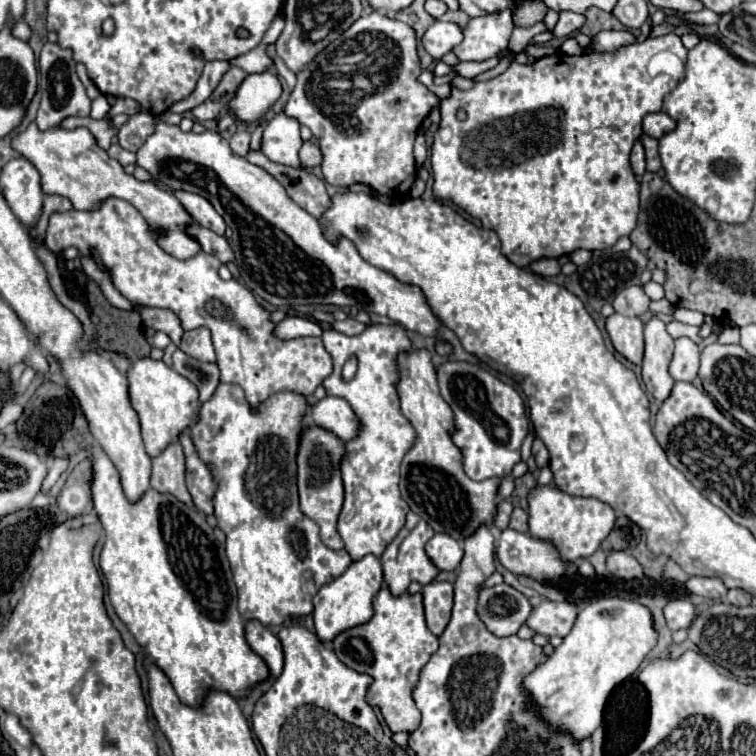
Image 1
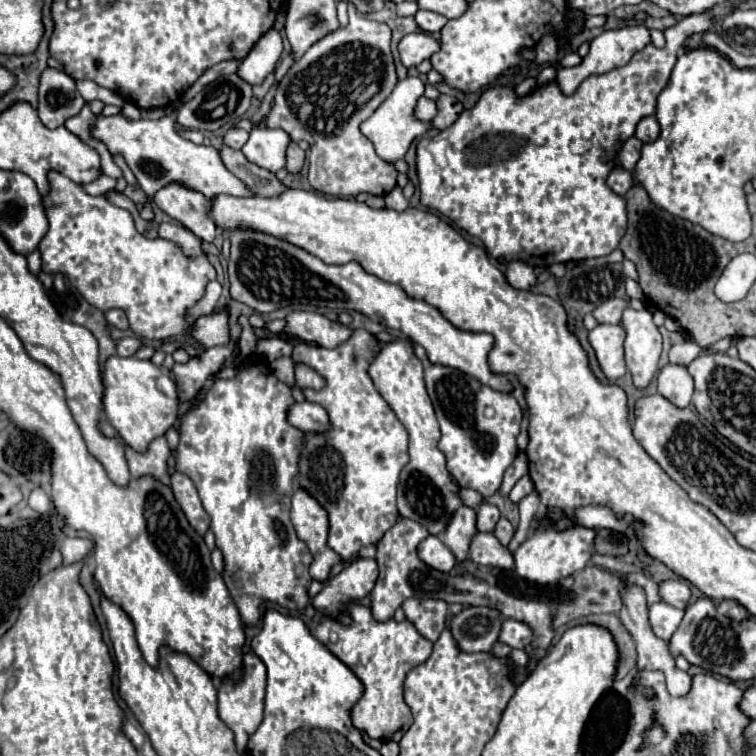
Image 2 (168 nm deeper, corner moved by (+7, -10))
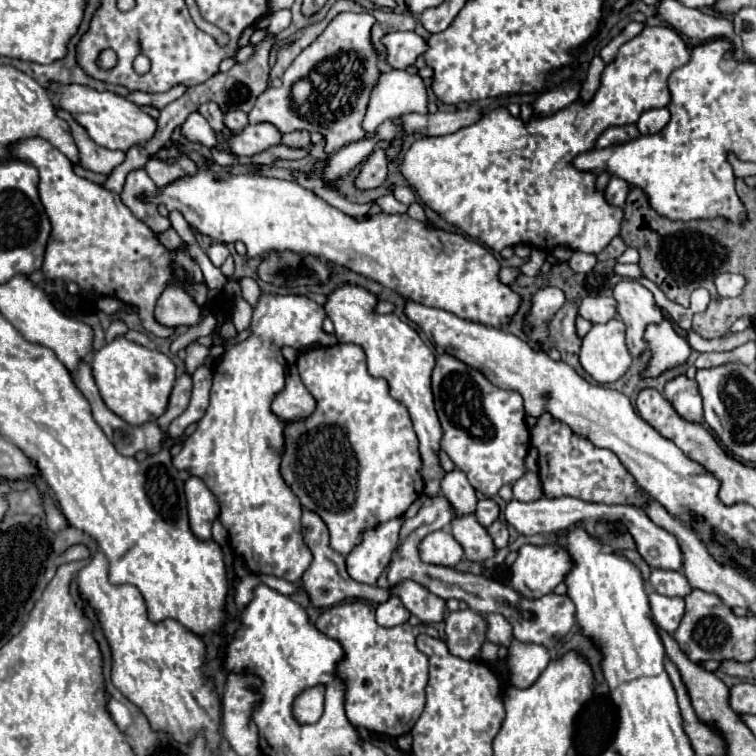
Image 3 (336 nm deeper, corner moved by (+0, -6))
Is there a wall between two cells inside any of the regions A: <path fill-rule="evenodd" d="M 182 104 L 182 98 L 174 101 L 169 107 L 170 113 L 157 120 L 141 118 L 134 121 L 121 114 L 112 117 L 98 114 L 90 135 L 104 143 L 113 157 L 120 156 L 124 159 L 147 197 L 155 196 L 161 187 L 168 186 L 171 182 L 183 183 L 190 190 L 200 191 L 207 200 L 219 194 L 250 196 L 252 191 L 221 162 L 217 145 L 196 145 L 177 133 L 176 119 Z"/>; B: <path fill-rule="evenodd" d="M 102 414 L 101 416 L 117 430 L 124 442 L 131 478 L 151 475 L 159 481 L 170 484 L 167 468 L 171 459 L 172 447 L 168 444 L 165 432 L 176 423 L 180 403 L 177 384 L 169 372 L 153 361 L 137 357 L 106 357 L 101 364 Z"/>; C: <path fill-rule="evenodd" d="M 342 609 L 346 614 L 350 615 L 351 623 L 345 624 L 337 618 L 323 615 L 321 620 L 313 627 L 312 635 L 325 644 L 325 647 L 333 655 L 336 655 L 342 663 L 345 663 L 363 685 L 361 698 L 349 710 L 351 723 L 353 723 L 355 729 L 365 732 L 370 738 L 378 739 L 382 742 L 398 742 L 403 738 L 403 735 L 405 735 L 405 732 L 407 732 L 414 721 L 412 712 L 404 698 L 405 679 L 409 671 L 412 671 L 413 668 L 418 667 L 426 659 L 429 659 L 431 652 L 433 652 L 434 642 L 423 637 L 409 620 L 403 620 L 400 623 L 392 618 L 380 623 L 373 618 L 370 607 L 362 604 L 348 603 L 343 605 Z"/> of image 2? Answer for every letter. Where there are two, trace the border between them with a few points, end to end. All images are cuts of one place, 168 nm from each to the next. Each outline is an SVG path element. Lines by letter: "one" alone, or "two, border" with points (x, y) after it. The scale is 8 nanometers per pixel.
A: one
B: two, border (163, 436), (157, 436), (142, 451), (135, 450), (131, 446), (124, 444)
C: one

